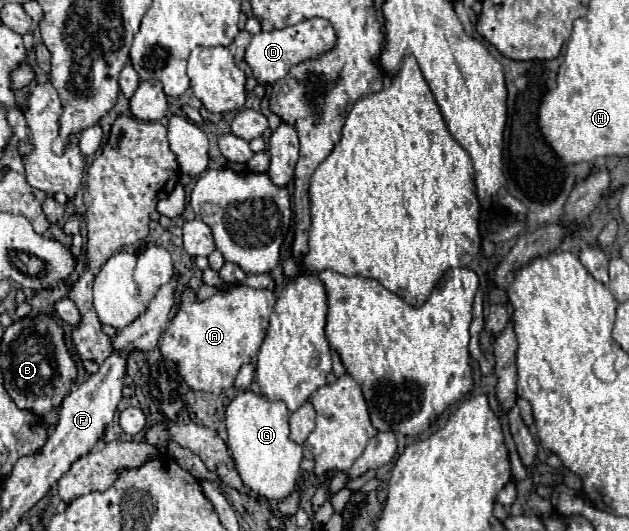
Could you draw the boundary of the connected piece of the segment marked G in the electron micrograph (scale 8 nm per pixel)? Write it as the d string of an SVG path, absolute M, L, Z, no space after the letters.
M238 392L238 396L226 408L226 430L228 430L228 448L236 462L236 470L248 488L248 492L256 498L264 498L266 502L280 502L296 490L300 478L300 460L302 446L288 438L288 408L284 402L270 402L254 392Z

